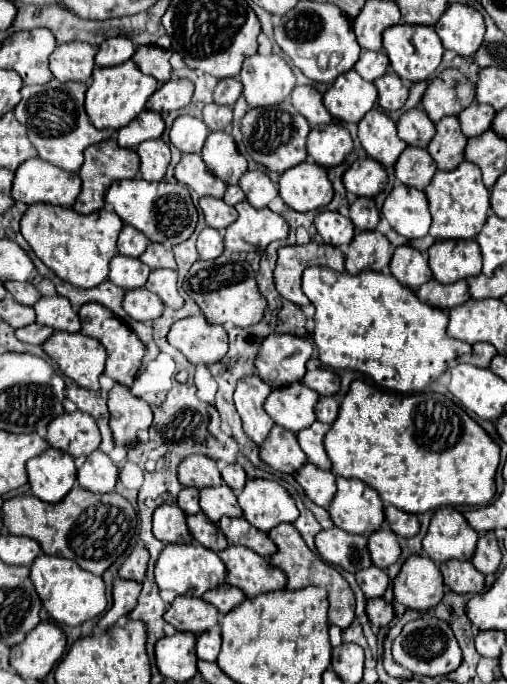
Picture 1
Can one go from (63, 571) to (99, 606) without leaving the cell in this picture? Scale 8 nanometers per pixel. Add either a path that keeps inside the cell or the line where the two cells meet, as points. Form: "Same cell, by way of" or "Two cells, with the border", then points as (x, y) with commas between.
Same cell, by way of (79, 585)

